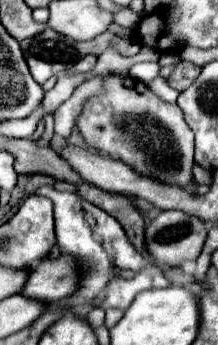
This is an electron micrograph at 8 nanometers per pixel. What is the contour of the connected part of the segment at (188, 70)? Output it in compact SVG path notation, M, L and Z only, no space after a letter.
M178 62L170 74L170 86L178 92L186 90L196 78L198 78L200 66L192 64L192 62Z

